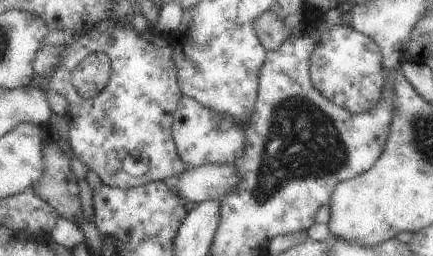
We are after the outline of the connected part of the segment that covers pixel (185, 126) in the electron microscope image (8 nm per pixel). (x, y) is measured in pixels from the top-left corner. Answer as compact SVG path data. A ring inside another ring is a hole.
M181 97L172 113L171 137L176 154L186 166L203 164L230 164L244 151L244 125L236 125L222 115L198 105L190 97Z

